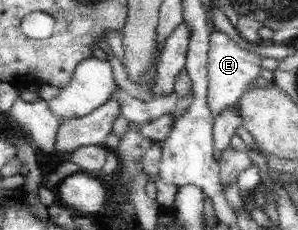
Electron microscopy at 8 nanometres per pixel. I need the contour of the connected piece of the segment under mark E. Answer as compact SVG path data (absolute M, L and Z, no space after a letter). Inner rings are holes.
M217 29L210 34L210 48L208 51L208 95L207 100L213 116L224 112L228 106L239 103L243 94L255 86L256 79L260 76L261 61L263 57L242 49L237 43Z

